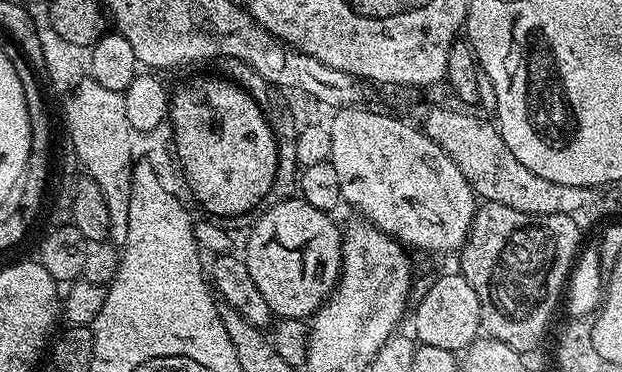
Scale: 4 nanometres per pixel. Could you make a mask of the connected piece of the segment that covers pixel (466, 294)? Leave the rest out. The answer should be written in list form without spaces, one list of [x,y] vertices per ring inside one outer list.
[[[460,274],[441,276],[421,296],[413,312],[412,335],[427,346],[439,346],[461,354],[482,335],[479,294],[471,290],[471,282]]]

